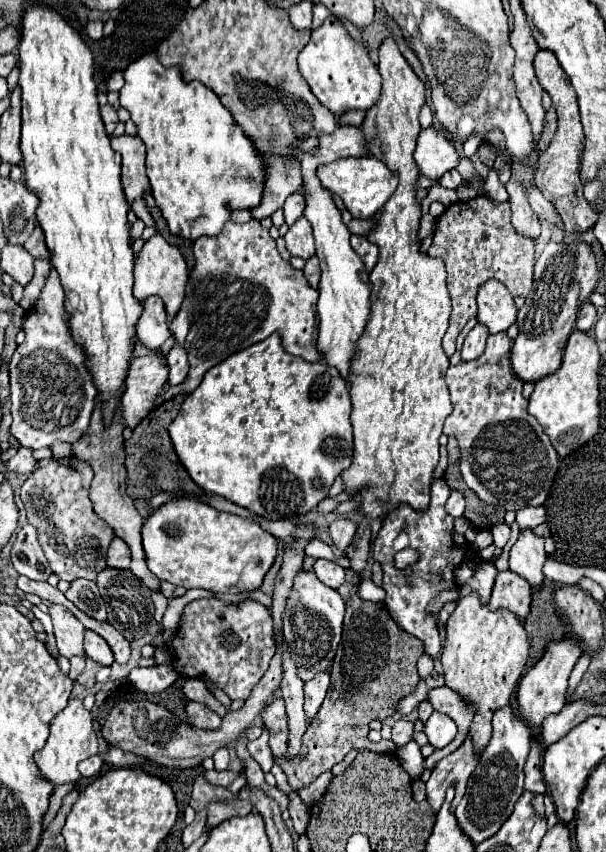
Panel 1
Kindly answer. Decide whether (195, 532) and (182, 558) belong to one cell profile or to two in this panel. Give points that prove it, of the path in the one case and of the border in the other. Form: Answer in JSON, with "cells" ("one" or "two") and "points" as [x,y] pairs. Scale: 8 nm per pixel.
{"cells":"one","points":[[186,544]]}

